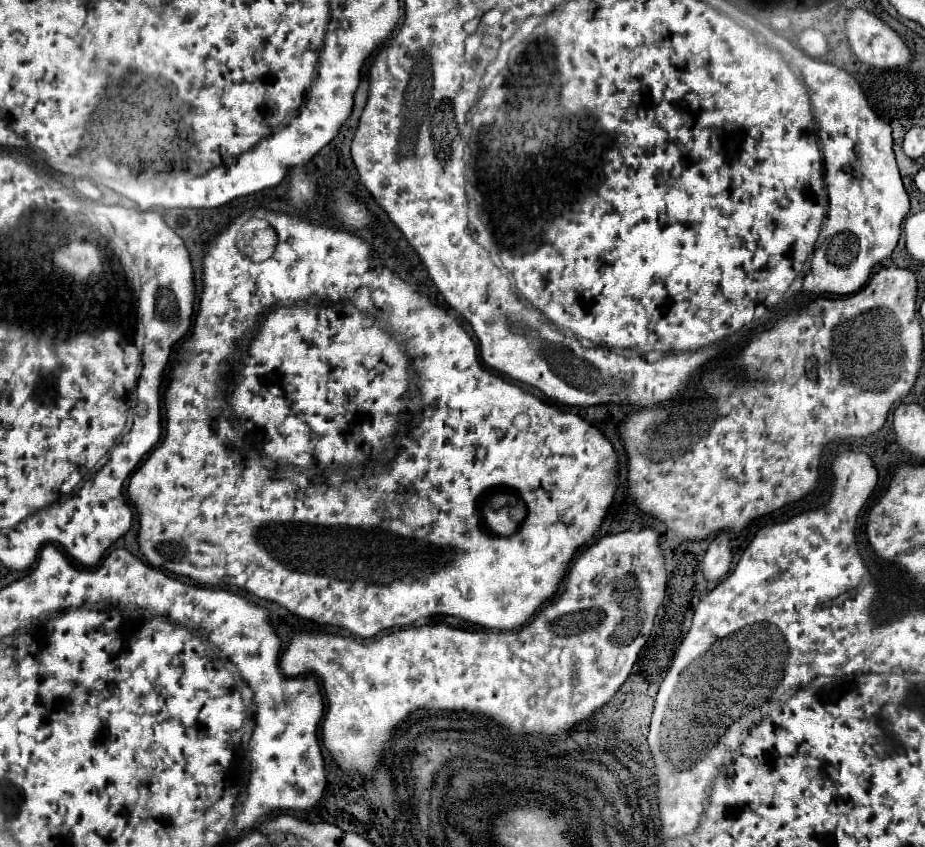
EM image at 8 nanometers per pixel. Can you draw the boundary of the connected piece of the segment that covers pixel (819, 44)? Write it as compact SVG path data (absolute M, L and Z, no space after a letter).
M807 28L799 34L799 48L811 58L819 58L827 52L827 38L823 36L823 32Z

